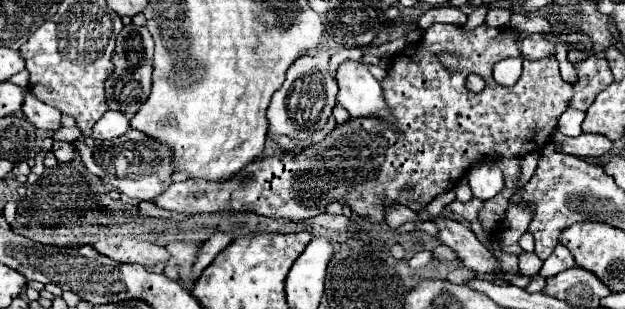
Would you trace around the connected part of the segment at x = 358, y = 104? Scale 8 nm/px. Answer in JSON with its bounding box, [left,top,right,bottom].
[336,62,392,120]

